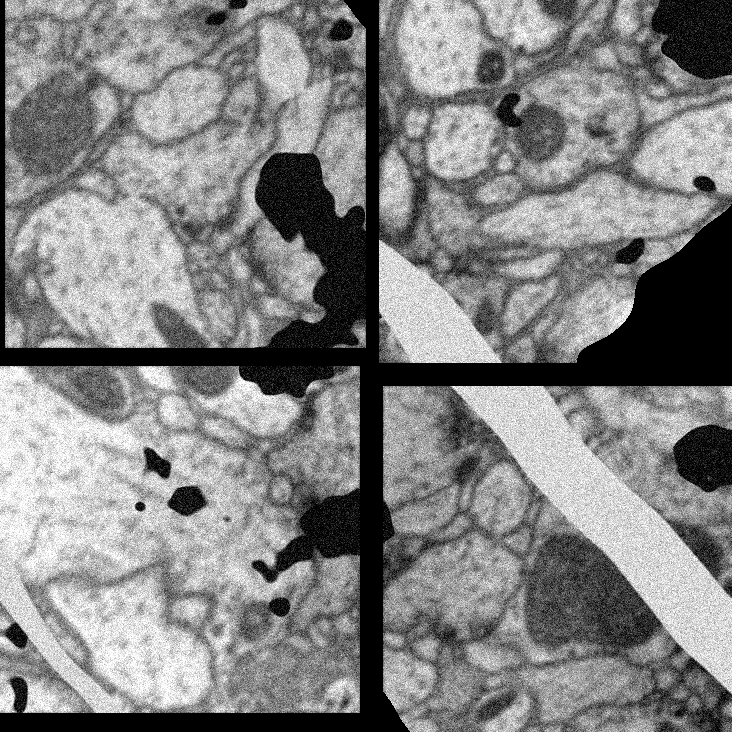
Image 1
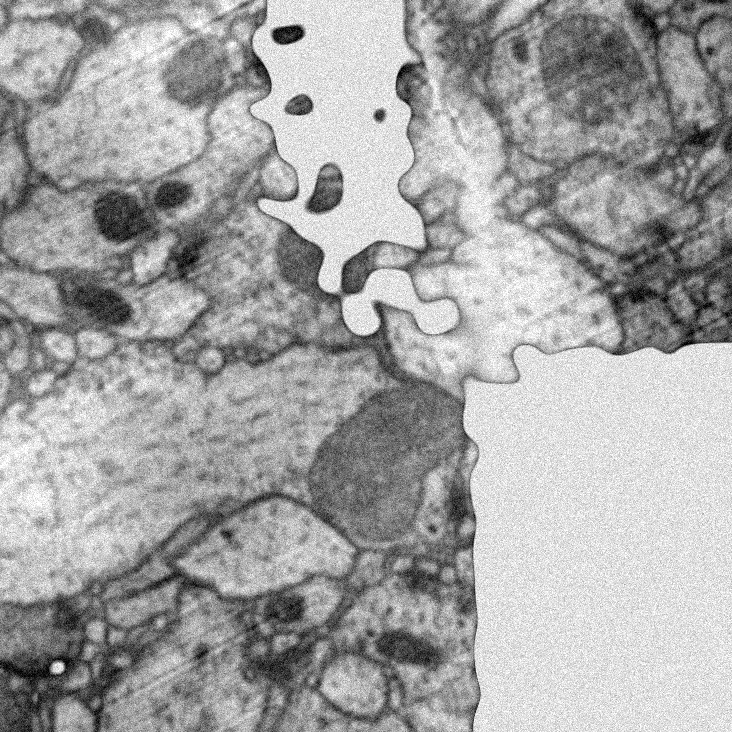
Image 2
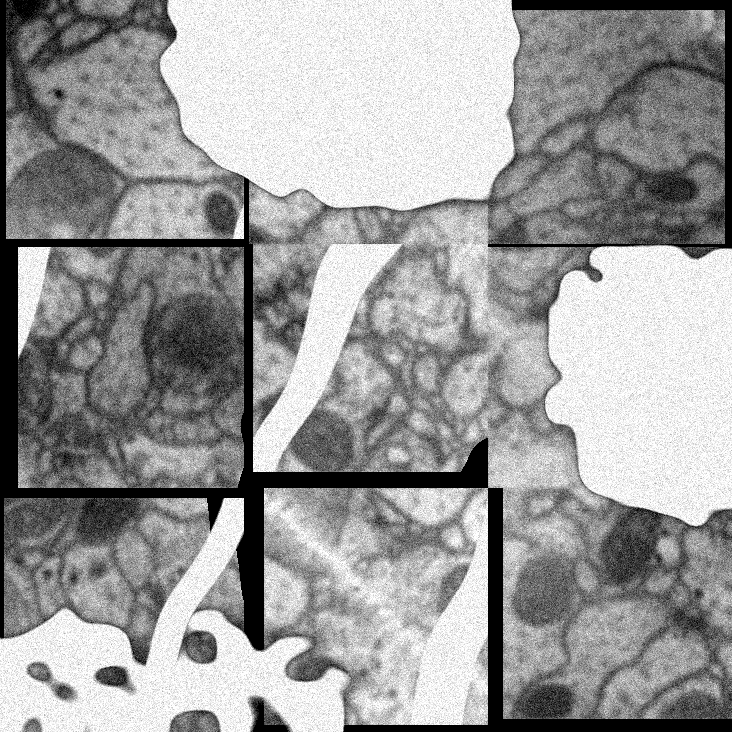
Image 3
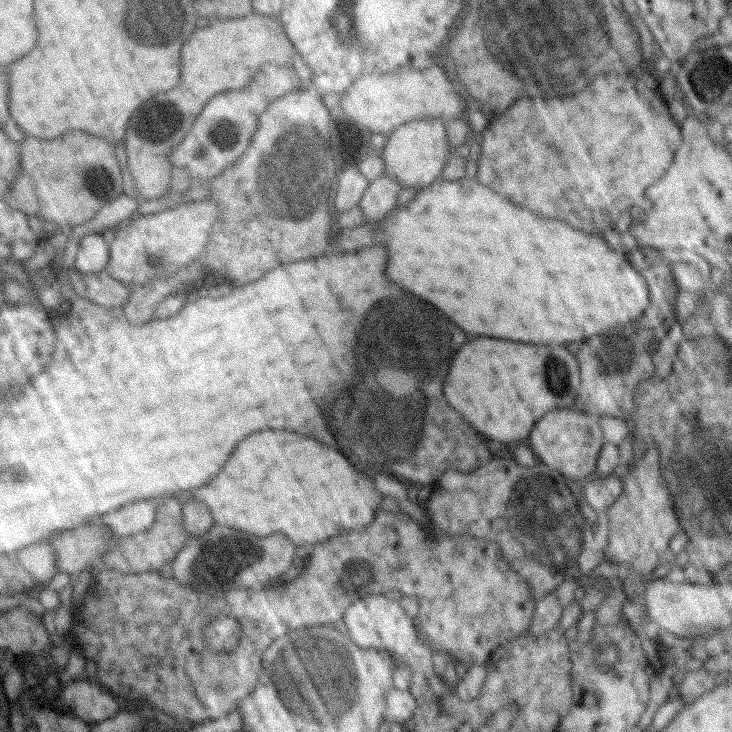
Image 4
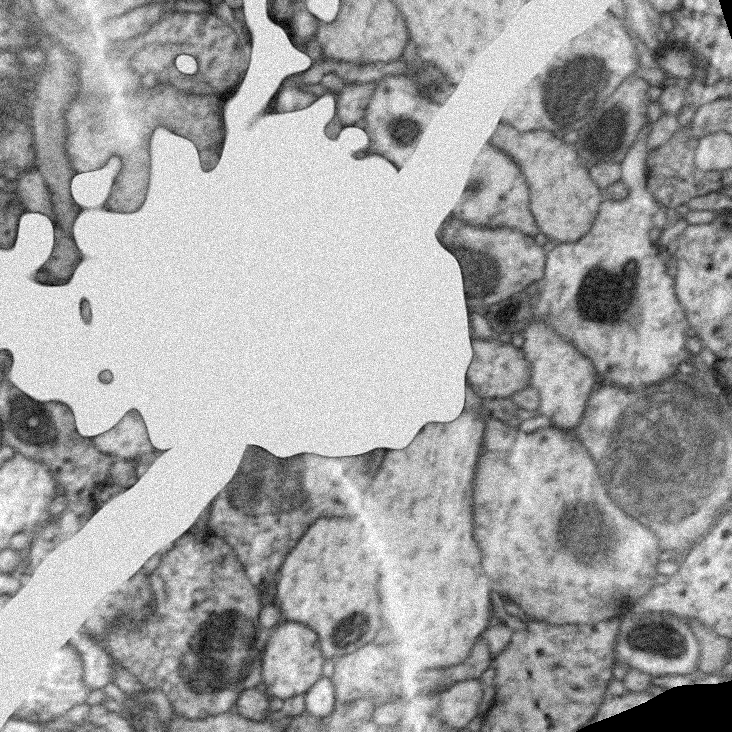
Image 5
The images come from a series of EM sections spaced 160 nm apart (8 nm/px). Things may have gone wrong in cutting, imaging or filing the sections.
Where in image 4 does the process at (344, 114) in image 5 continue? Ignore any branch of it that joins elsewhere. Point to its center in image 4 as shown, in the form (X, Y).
(226, 57)

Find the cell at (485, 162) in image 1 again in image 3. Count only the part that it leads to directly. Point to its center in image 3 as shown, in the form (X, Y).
(49, 303)

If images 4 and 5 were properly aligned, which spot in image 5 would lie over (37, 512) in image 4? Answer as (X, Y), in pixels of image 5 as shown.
(47, 129)

